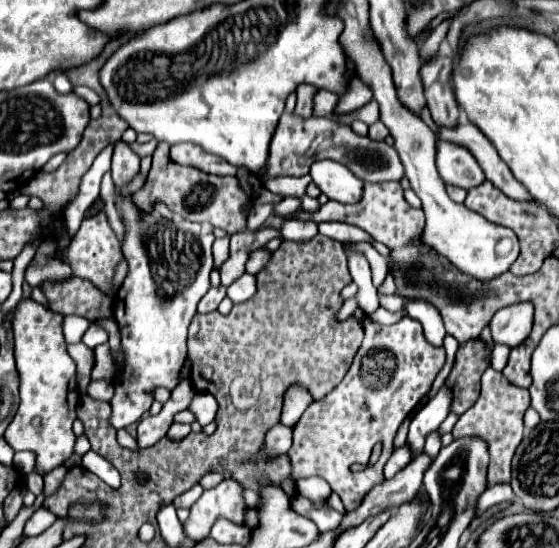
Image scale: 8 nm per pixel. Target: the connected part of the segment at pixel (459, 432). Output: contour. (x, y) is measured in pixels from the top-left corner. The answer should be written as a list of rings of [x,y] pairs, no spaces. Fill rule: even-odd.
[[[488,367],[482,375],[482,393],[474,407],[470,407],[454,425],[454,439],[476,437],[488,445],[490,465],[488,465],[488,487],[496,483],[510,483],[510,461],[516,453],[516,447],[524,439],[524,413],[530,407],[528,389],[512,385],[500,371]]]

